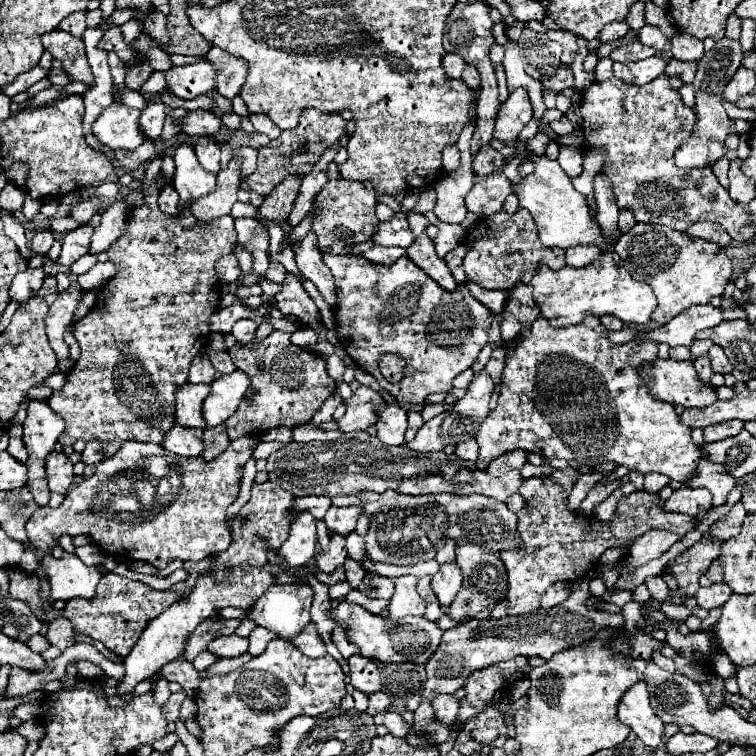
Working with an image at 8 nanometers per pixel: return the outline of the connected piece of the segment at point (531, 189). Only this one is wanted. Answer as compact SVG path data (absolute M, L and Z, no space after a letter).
M546 156L532 158L536 168L532 174L524 176L520 184L514 184L514 194L520 200L520 208L526 208L536 226L538 236L544 246L548 248L570 248L570 246L590 246L596 244L602 252L610 252L614 248L614 242L608 242L604 238L604 232L600 224L596 224L596 216L592 214L592 208L580 192L572 186L570 176L560 168L556 160L550 160Z

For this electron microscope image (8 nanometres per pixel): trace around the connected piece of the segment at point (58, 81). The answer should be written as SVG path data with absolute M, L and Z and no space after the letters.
M50 68L50 70L48 70L48 80L52 82L52 86L64 86L64 84L70 82L62 68Z

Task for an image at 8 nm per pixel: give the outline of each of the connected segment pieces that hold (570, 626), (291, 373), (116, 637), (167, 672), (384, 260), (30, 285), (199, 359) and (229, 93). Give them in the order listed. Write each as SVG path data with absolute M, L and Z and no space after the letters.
M580 578L572 584L572 594L562 604L554 606L554 610L528 616L504 616L504 618L490 618L490 620L470 620L452 630L442 634L442 640L434 652L434 656L426 662L428 680L424 684L420 707L414 712L412 728L418 732L425 732L427 725L434 720L433 707L430 707L436 694L454 694L458 688L466 684L466 678L480 668L492 666L502 660L510 660L514 656L542 656L548 660L552 654L562 652L566 648L578 646L590 640L600 628L604 626L622 626L622 614L608 614L600 610L590 610L586 606L588 600L588 580Z
M272 330L262 340L252 340L250 344L236 344L228 348L228 354L232 356L234 366L250 376L250 388L244 400L224 422L230 440L246 434L258 436L260 432L278 426L294 428L308 424L322 402L336 392L336 382L326 372L326 360L316 352L294 346L288 332Z
M106 574L100 578L96 596L92 600L84 600L84 598L68 600L62 616L66 616L72 622L74 632L86 634L92 640L102 642L108 650L116 652L118 656L126 656L140 638L140 632L146 628L146 624L152 618L160 616L166 608L170 608L170 604L178 602L182 598L182 590L184 590L184 582L180 582L180 586L176 584L172 590L158 592L146 586L144 582L134 582L118 574Z
M180 654L176 660L164 664L164 668L160 668L158 676L164 678L164 680L168 680L168 682L170 682L170 680L180 682L180 686L186 690L186 694L188 694L190 698L192 698L192 696L196 694L196 690L198 690L198 672L196 672L196 668L194 668L190 662L184 660L184 654Z
M374 246L370 250L366 250L362 256L370 262L382 264L382 266L392 266L400 256L404 256L406 250L404 248L384 248L384 246Z
M42 268L24 270L24 272L14 276L14 280L10 284L10 298L18 306L24 306L40 290L42 282L44 282L44 270Z
M200 354L200 356L196 356L196 360L192 360L190 378L188 378L192 384L200 384L200 382L210 384L214 380L214 376L216 376L216 370L214 370L208 354Z
M212 46L212 50L206 54L206 58L218 70L218 84L216 84L218 94L222 94L224 98L236 96L246 80L246 72L248 72L248 66L244 64L244 60L240 60L240 58L232 56L230 52L224 52L222 48L216 48L216 46Z

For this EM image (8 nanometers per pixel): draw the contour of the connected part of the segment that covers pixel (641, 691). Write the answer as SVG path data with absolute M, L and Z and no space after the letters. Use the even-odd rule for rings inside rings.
M644 682L634 684L624 698L620 700L620 710L618 718L624 720L632 728L632 732L652 748L658 748L662 738L664 738L664 724L660 718L654 714L650 702L648 702L648 690ZM638 700L638 702L636 702Z

